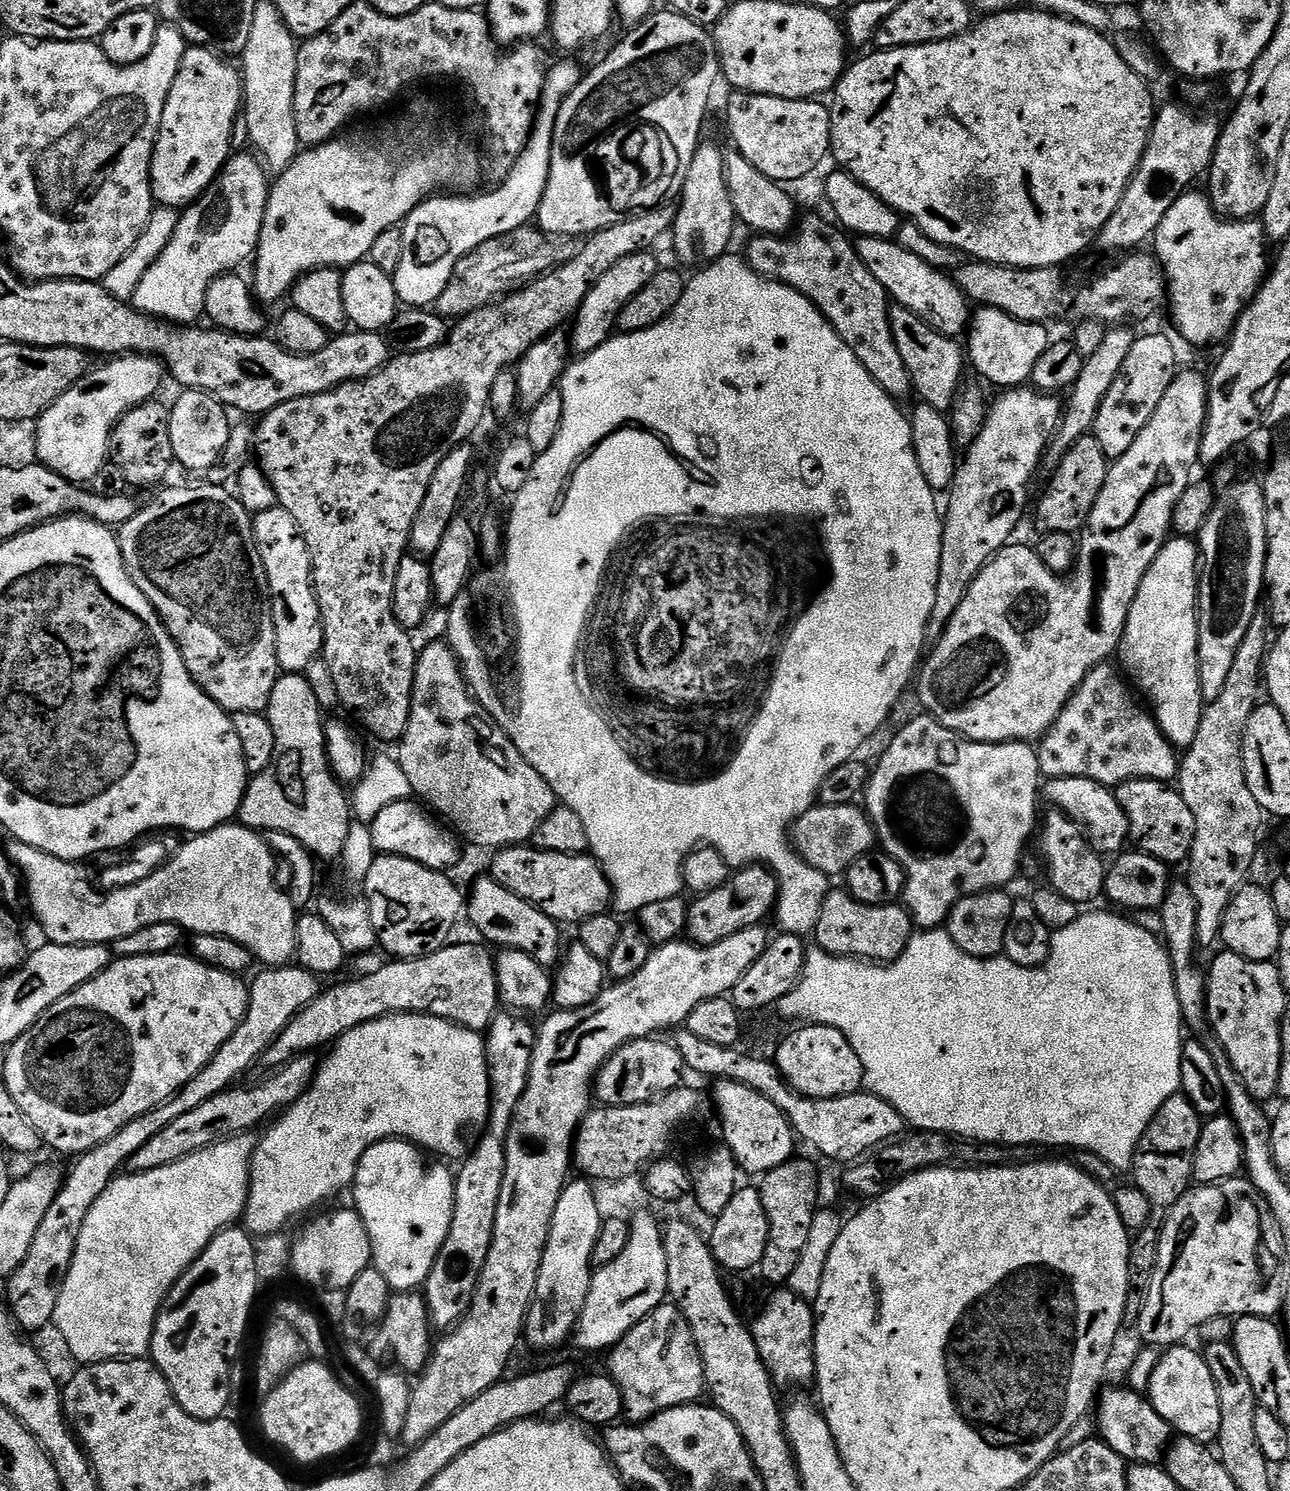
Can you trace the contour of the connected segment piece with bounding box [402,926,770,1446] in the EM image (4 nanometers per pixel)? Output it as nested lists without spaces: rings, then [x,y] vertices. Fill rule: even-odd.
[[[757,926],[738,930],[738,934],[730,934],[730,938],[722,938],[722,942],[705,948],[683,939],[653,947],[646,966],[642,966],[642,970],[638,970],[634,978],[609,983],[590,1006],[569,1012],[556,1010],[543,1017],[544,1025],[539,1025],[536,1045],[532,1051],[530,1078],[514,1110],[514,1122],[510,1122],[510,1134],[506,1138],[506,1174],[502,1174],[502,1194],[498,1194],[494,1242],[490,1242],[490,1254],[486,1254],[486,1266],[482,1270],[482,1278],[478,1282],[478,1290],[474,1294],[470,1310],[455,1328],[439,1337],[429,1355],[428,1363],[423,1372],[419,1373],[417,1380],[420,1381],[411,1385],[404,1409],[402,1433],[402,1440],[408,1446],[421,1444],[423,1440],[430,1438],[430,1434],[434,1434],[434,1430],[438,1430],[438,1426],[442,1426],[446,1418],[462,1410],[466,1402],[478,1398],[478,1394],[490,1390],[490,1386],[505,1379],[509,1371],[508,1363],[511,1362],[520,1340],[522,1344],[528,1309],[536,1294],[538,1270],[542,1266],[542,1254],[546,1250],[554,1218],[554,1206],[558,1206],[558,1198],[562,1198],[562,1190],[570,1182],[568,1167],[571,1169],[574,1164],[576,1131],[593,1103],[596,1073],[619,1048],[632,1040],[647,1040],[657,1034],[664,1034],[667,1028],[675,1029],[687,1021],[690,1010],[694,1010],[698,1002],[728,996],[734,982],[738,982],[738,978],[742,978],[742,974],[746,974],[746,970],[750,970],[750,966],[758,962],[762,950],[766,950],[770,939],[770,932],[766,929],[767,927]]]

